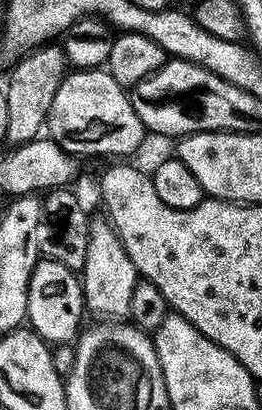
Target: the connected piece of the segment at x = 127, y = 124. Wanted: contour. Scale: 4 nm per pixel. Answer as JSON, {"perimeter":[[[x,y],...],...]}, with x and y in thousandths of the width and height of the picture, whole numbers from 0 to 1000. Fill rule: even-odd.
{"perimeter":[[[397,166],[279,168],[248,178],[221,224],[206,224],[206,254],[191,254],[176,300],[179,334],[210,344],[260,376],[504,376],[550,346],[557,320],[542,293],[527,293],[527,273],[511,273],[492,222],[435,195],[435,185]]]}

